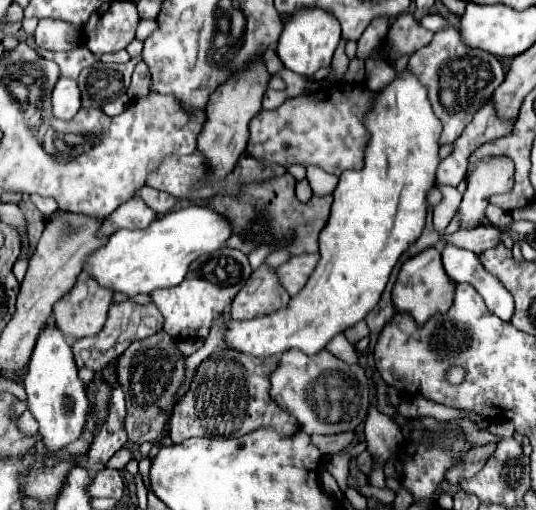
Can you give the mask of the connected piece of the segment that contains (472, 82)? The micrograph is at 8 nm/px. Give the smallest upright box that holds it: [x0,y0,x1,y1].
[408,24,504,146]

